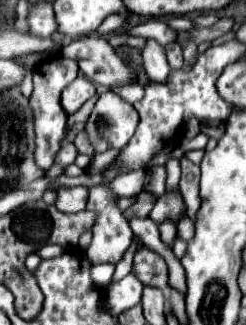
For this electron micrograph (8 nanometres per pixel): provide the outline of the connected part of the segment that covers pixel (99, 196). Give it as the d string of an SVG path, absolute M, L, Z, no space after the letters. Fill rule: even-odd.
M103 186L91 188L87 210L99 212L93 228L93 242L87 248L87 256L91 256L93 264L117 264L133 242L133 232L123 212L115 206L115 198L117 196Z

